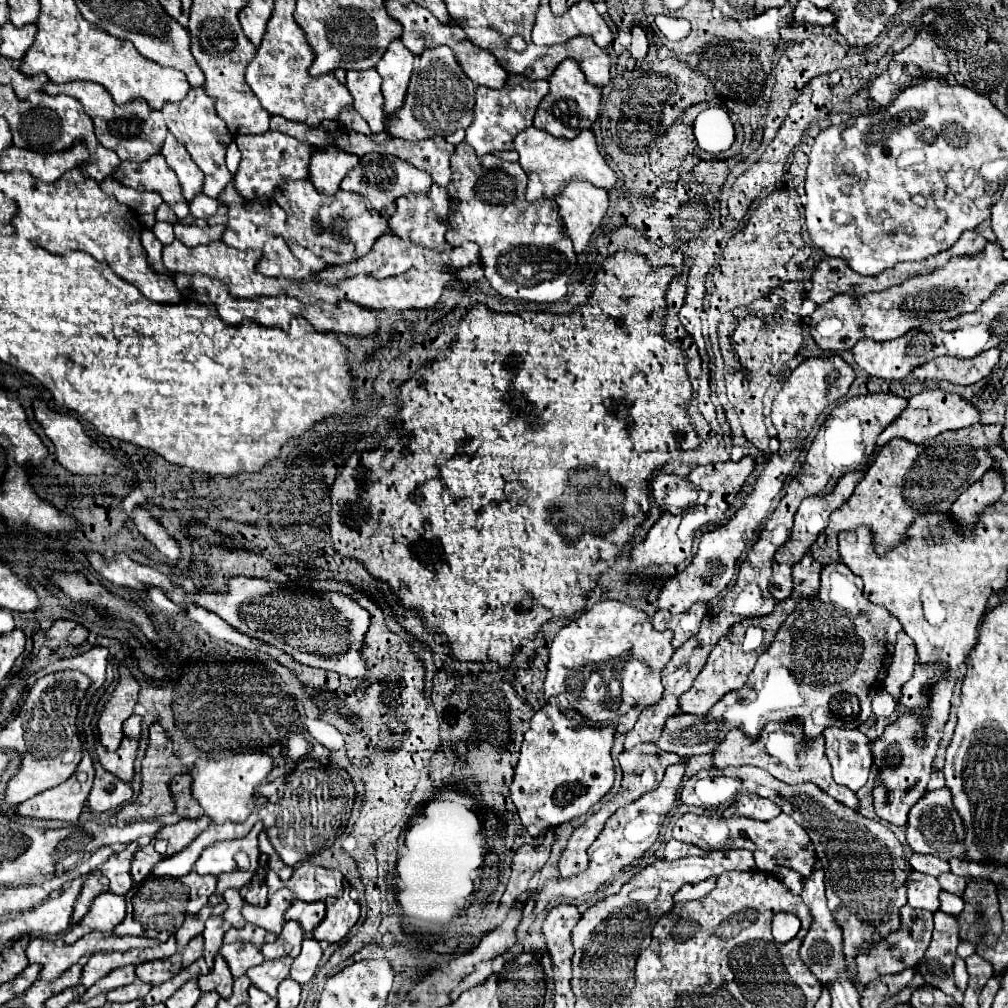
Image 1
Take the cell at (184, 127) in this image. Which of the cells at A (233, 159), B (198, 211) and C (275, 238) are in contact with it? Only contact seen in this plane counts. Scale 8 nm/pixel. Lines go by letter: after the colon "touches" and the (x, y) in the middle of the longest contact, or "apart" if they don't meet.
A: touches (225, 159)
B: touches (208, 196)
C: touches (224, 188)

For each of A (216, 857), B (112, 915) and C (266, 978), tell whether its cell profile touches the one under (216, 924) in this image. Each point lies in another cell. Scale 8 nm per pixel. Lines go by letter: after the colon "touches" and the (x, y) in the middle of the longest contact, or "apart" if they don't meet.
A: apart
B: apart
C: apart

